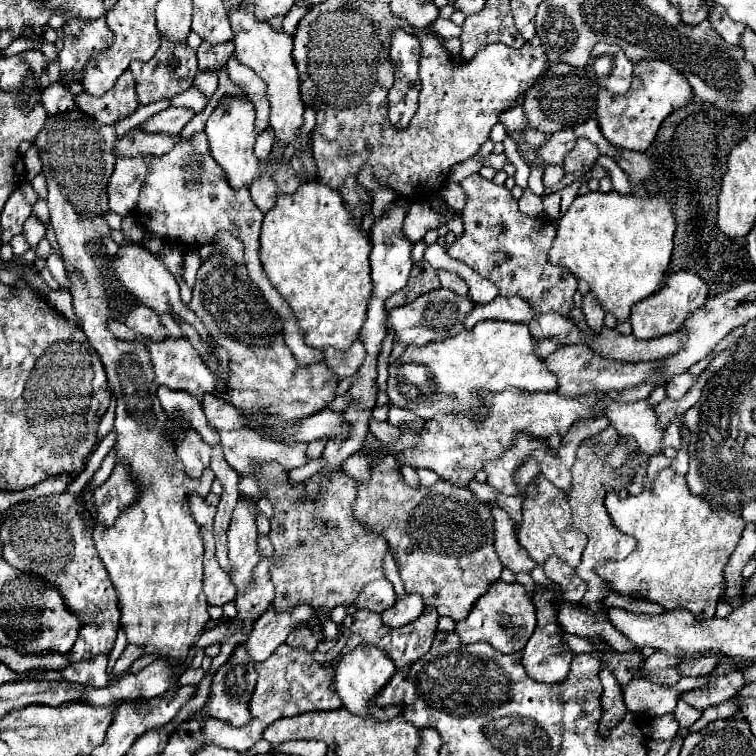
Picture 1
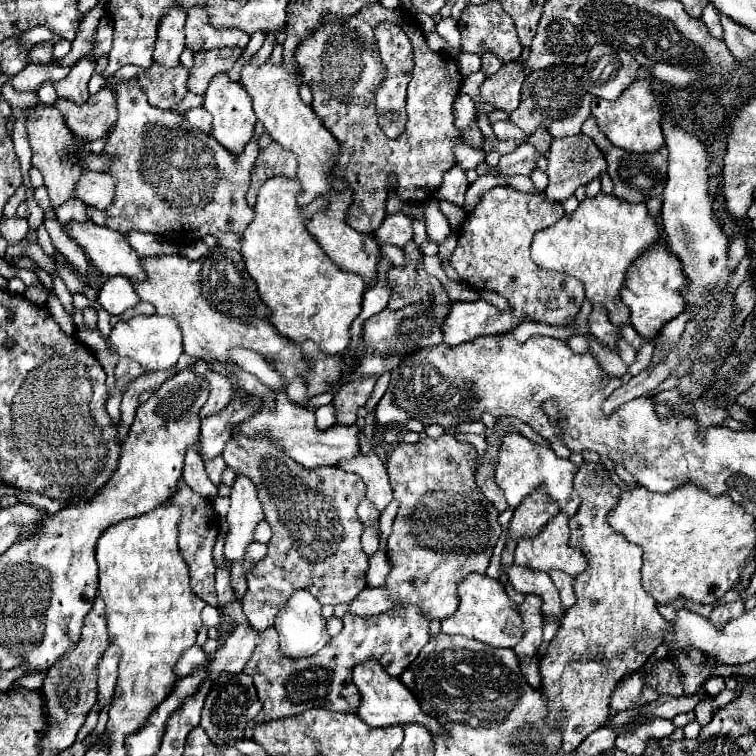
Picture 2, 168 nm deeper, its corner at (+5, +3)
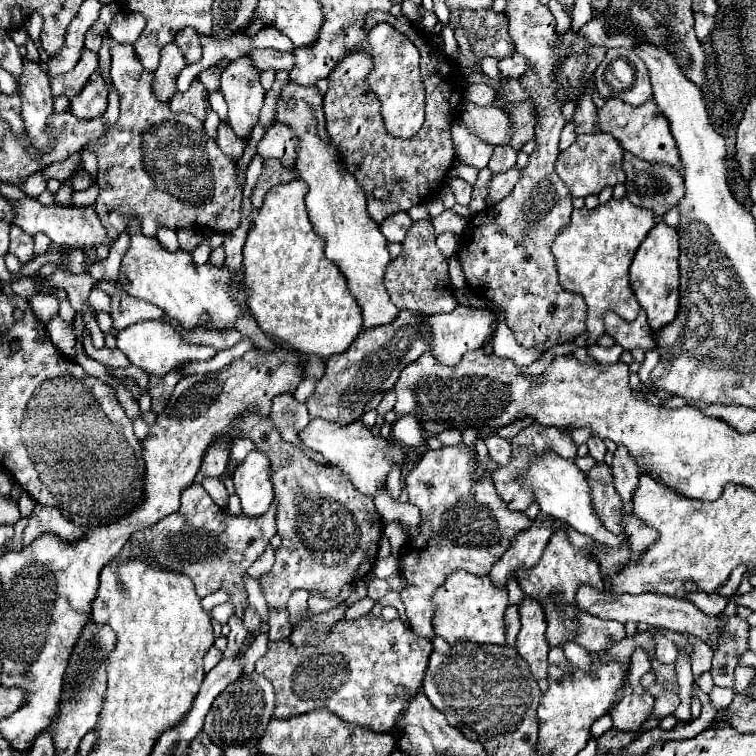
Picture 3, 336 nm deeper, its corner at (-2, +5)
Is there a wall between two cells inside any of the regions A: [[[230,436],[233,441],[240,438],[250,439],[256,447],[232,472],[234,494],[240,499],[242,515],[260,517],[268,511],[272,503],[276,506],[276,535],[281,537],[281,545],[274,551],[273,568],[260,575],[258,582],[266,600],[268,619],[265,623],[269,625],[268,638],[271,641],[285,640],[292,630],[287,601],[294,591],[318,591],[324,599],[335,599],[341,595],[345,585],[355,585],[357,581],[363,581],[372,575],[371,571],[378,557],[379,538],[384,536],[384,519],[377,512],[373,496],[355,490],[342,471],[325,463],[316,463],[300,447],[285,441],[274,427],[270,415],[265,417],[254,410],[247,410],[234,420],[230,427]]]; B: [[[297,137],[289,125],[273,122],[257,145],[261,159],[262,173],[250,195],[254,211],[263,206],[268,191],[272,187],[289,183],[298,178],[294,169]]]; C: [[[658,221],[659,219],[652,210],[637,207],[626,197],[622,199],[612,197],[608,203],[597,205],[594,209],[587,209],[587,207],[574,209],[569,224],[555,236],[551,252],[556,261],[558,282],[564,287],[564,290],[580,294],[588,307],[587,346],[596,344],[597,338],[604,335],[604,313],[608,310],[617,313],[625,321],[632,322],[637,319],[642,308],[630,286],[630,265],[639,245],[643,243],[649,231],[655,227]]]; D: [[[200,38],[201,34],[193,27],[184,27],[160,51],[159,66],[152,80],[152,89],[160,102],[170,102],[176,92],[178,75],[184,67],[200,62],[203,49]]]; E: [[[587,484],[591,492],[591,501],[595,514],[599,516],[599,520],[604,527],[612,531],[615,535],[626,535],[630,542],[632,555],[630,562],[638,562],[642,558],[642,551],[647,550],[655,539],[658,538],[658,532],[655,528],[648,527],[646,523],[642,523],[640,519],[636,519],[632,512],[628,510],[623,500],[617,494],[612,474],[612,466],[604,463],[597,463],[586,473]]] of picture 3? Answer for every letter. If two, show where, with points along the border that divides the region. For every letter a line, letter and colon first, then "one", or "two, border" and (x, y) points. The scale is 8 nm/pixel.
A: two, border (256, 450), (262, 452), (269, 462), (268, 473), (272, 486), (273, 502)
B: two, border (261, 160), (270, 157), (278, 158), (283, 163), (292, 167)
C: one
D: two, border (174, 39), (183, 53), (187, 64)
E: two, border (627, 509), (622, 516), (622, 526), (626, 534)

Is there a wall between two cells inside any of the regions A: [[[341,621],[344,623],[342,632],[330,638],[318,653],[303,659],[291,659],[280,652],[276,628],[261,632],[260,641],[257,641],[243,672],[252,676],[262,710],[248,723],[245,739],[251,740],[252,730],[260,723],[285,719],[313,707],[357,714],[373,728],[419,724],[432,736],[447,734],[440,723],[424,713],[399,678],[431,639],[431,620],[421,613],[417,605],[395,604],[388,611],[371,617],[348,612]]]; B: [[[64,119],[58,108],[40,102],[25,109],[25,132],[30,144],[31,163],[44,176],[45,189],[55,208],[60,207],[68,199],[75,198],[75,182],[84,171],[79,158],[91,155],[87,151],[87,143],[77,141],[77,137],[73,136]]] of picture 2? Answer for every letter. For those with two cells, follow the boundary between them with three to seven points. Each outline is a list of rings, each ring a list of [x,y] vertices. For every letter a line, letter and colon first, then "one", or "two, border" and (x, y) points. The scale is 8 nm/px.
A: two, border (398, 678), (373, 659), (360, 662), (351, 671), (351, 680), (360, 693), (357, 713)
B: one

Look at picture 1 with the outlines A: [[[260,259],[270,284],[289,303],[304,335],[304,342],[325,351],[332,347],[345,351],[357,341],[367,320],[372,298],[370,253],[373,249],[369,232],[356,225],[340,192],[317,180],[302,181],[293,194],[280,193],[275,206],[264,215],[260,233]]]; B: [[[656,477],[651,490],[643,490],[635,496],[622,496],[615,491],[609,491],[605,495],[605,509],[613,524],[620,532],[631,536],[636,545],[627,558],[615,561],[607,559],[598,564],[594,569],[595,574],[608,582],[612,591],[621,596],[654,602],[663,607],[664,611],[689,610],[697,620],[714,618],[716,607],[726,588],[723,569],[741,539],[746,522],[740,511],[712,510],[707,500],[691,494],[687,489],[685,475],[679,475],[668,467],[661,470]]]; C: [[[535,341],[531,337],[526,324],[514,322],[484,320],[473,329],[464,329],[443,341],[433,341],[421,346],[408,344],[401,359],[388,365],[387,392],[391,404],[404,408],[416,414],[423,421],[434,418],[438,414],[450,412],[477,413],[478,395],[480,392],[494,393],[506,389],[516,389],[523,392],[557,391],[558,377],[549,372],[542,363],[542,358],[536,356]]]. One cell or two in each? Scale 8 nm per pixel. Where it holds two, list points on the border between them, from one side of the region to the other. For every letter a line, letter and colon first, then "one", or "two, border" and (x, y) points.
A: one
B: one
C: one

